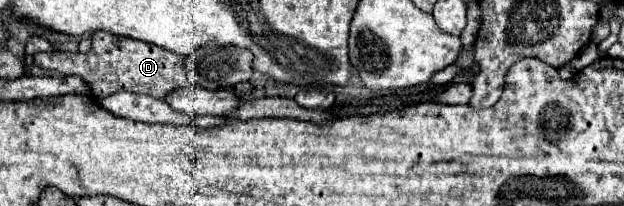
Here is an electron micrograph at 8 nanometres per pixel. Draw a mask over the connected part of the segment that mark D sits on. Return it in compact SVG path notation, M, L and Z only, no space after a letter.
M96 32L92 34L92 50L86 56L68 56L60 52L38 52L32 56L34 64L46 70L56 70L62 76L82 76L90 86L92 92L100 98L104 94L114 94L120 90L148 94L154 98L162 98L176 88L190 86L186 76L184 58L170 50L162 50L156 44L146 44L140 40L130 38L116 38L114 34Z

